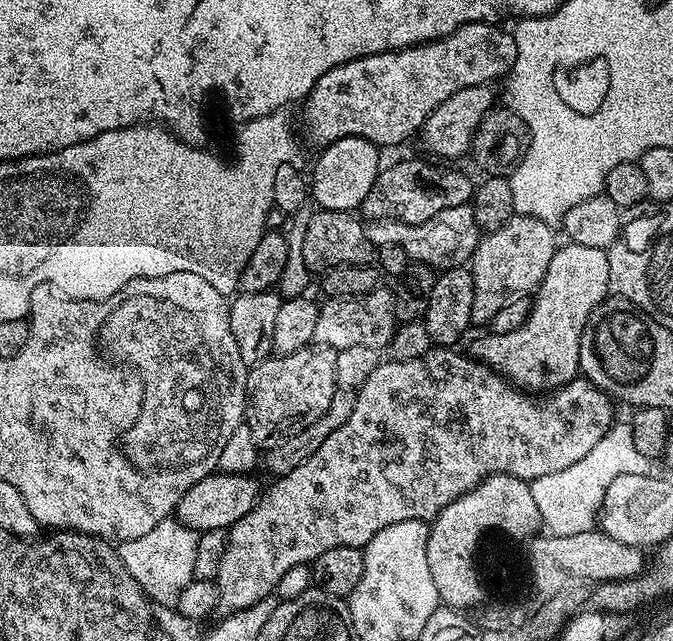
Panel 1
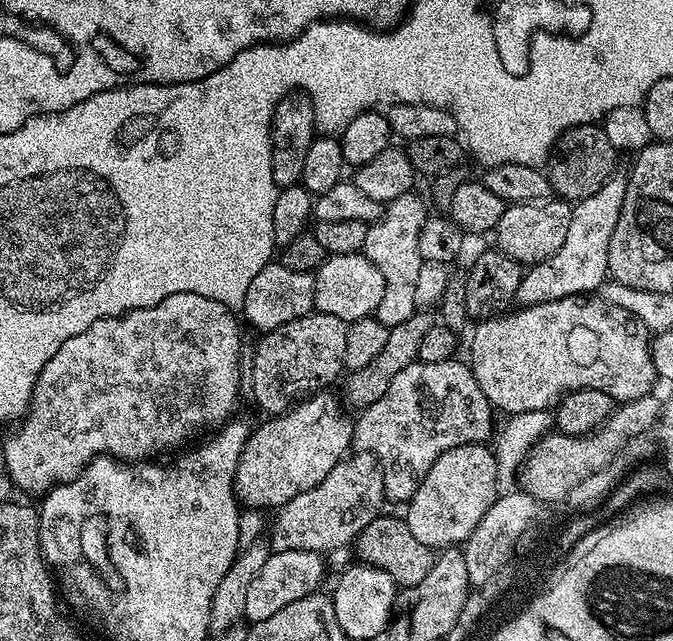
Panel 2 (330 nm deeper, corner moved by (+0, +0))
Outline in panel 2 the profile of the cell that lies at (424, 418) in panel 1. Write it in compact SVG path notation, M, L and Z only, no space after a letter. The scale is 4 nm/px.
M460 358L446 362L417 362L406 366L406 370L396 375L390 382L390 390L374 402L374 406L363 409L360 417L355 417L352 426L352 442L355 451L360 454L370 454L380 464L384 475L384 494L389 501L401 500L407 502L418 490L422 478L446 454L446 450L454 450L454 446L466 446L487 441L492 432L492 412L494 406L482 394L482 386L474 378L471 367L464 364Z

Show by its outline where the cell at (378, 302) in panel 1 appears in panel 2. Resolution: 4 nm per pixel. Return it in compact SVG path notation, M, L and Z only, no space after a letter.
M415 191L402 194L388 204L383 205L380 216L368 224L363 254L378 266L382 273L382 282L386 282L386 290L382 293L382 302L378 302L378 310L374 313L376 320L387 328L406 322L418 311L414 302L414 290L418 286L418 270L422 263L418 254L418 230L422 230L422 222L430 215L424 209L424 200L416 196Z

